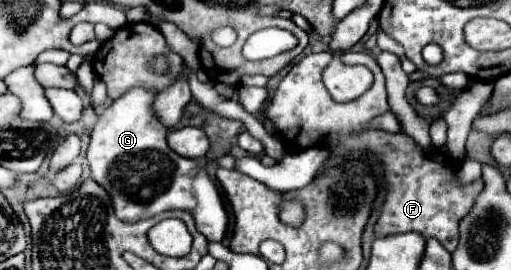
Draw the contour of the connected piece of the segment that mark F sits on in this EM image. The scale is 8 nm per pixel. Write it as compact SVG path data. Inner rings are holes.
M347 51L341 55L341 61L345 65L365 65L371 73L373 73L373 85L357 99L347 101L347 103L337 103L329 91L325 89L323 81L321 81L321 71L329 65L331 61L331 53L315 53L315 55L307 55L305 59L301 59L299 63L295 63L291 67L291 71L283 77L283 81L279 83L279 87L275 89L273 99L267 103L267 107L263 109L263 117L267 117L273 123L273 129L281 135L287 151L301 151L313 145L320 145L329 135L337 135L337 147L329 149L328 161L341 160L350 154L363 153L370 157L369 160L375 170L379 170L379 163L382 169L382 177L385 182L385 203L381 207L381 215L377 219L375 225L375 235L377 237L385 237L385 235L397 235L397 233L409 233L415 231L419 235L423 235L425 239L429 237L437 237L439 243L447 249L447 251L455 251L457 243L459 243L459 221L473 209L473 203L477 199L477 195L483 191L483 179L477 179L473 183L463 185L459 181L457 175L457 165L455 163L447 163L447 161L437 161L431 157L431 153L423 151L413 137L405 135L405 133L387 133L387 131L379 131L379 129L369 129L367 123L389 111L387 105L387 91L385 91L385 77L381 67L377 65L375 57L367 55L367 53L355 53L355 51Z

